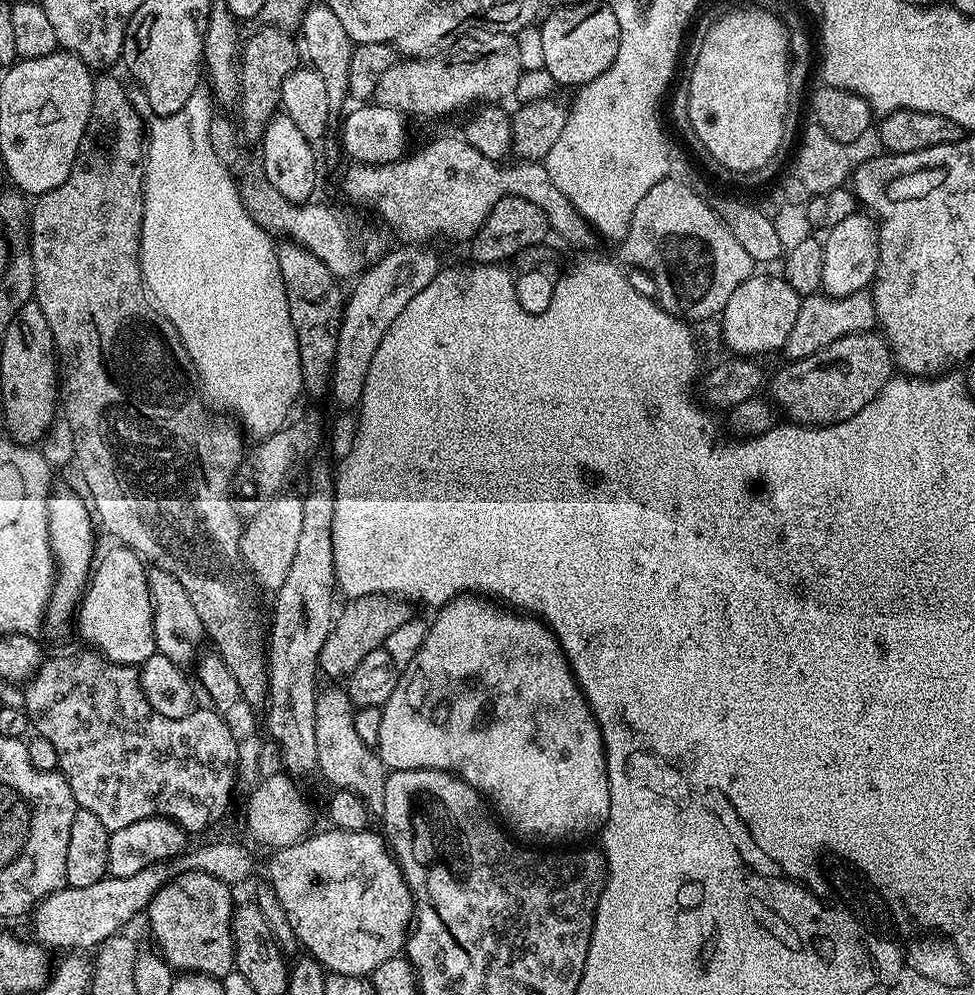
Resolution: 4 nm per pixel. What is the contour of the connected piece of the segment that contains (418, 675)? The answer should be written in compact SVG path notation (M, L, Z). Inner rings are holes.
M475 594L457 596L433 616L436 617L433 618L432 625L429 626L428 633L420 644L420 649L413 654L412 661L405 668L403 665L394 686L394 694L390 694L383 707L382 730L378 730L378 742L375 747L385 769L439 768L459 776L484 797L498 816L500 811L499 819L505 825L512 824L513 830L521 836L519 837L521 841L529 840L524 842L532 846L544 846L540 844L572 846L575 845L572 844L575 840L588 840L595 832L597 835L603 829L610 814L610 790L608 789L608 767L604 757L604 739L554 633L539 619L509 610L491 599Z

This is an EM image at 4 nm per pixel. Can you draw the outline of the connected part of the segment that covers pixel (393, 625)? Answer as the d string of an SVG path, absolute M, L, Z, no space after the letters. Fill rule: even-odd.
M363 596L353 599L344 608L344 613L335 617L332 633L326 638L326 642L320 651L319 671L328 676L340 676L347 678L370 654L370 650L381 647L387 636L392 636L408 619L411 618L413 609L407 603L397 602L392 598L379 596Z

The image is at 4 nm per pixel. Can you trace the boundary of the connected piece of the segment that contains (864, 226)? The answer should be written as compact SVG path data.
M858 210L850 218L838 222L838 226L827 229L823 242L825 258L822 265L822 289L827 295L846 298L855 292L865 291L876 279L876 267L880 261L880 225L871 215Z

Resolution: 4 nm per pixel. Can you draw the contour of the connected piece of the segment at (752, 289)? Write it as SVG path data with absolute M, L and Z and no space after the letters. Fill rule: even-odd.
M783 275L748 276L746 282L742 282L742 286L730 294L730 302L726 302L719 321L724 331L724 344L732 351L729 353L740 358L756 358L761 355L759 352L779 353L790 330L794 330L794 318L798 318L801 299L794 286L784 281Z

